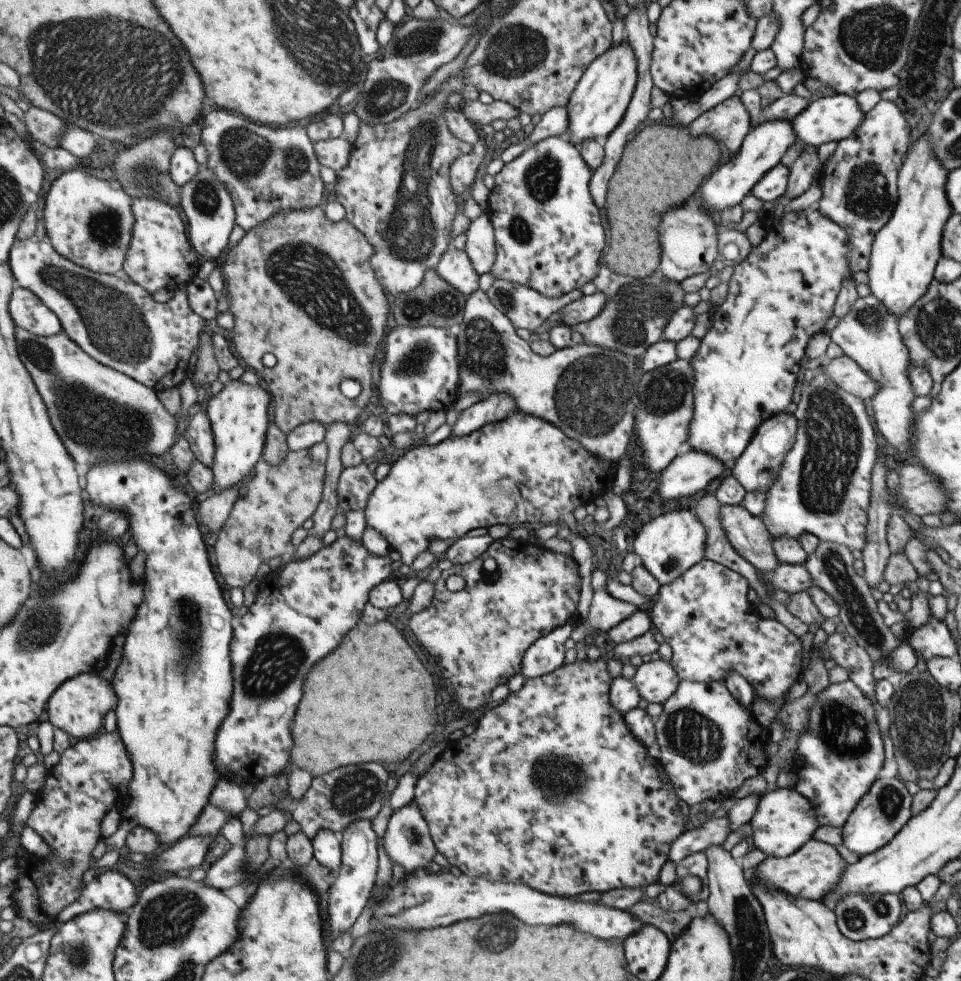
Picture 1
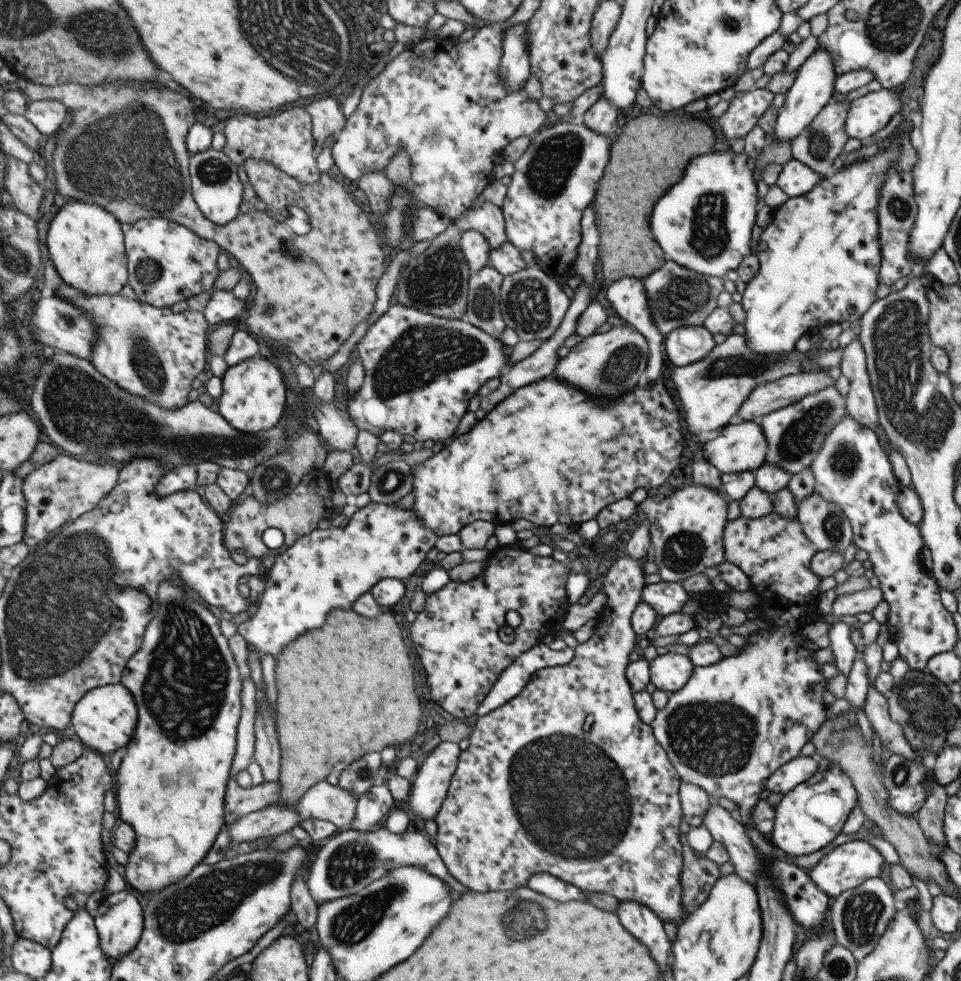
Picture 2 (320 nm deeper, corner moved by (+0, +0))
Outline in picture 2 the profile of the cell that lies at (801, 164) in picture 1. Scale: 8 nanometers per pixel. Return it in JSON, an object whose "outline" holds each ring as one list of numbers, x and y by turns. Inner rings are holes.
{"outline":[[863,85,843,96,843,100,830,98,827,104,822,106,821,110,813,117,807,128,791,141,790,151,792,158,811,168,821,178,829,176,833,172,831,170,833,168,833,160,840,155,841,148,843,148,843,144,848,139,847,133,844,131,844,120,846,119,848,106,851,101,861,98,867,93,867,87]]}

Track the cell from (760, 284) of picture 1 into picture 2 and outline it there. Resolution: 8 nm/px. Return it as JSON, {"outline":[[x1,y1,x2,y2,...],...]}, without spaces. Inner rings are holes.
{"outline":[[893,141,890,147,885,147,879,151,877,155,867,157,865,160,854,161,821,178,820,181,803,196,788,199,773,210,771,215,771,223,762,229,757,246,753,254,758,258,758,271,756,275,745,285,740,305,745,311,745,329,744,339,746,345,759,355,769,356,771,353,788,353,795,349,795,341,802,335,811,335,827,325,838,326,838,323,847,320,855,324,860,316,873,304,876,298,876,288,878,285,878,270,880,265,880,244,878,241,878,194,884,181,884,176,890,168,890,165,896,160,896,142]]}

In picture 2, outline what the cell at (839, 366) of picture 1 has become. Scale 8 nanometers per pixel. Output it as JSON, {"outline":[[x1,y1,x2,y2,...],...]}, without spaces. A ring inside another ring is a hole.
{"outline":[[811,371,784,376,776,381,755,387,738,408,743,421,759,422,766,414,797,402,808,394,833,385,838,372]]}

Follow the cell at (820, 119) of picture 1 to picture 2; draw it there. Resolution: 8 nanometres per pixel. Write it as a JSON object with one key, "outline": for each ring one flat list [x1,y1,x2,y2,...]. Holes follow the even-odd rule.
{"outline":[[893,89,869,91,861,98,850,102,844,120,844,131,848,138,858,138,866,142,889,124,892,116,903,113,899,94]]}

